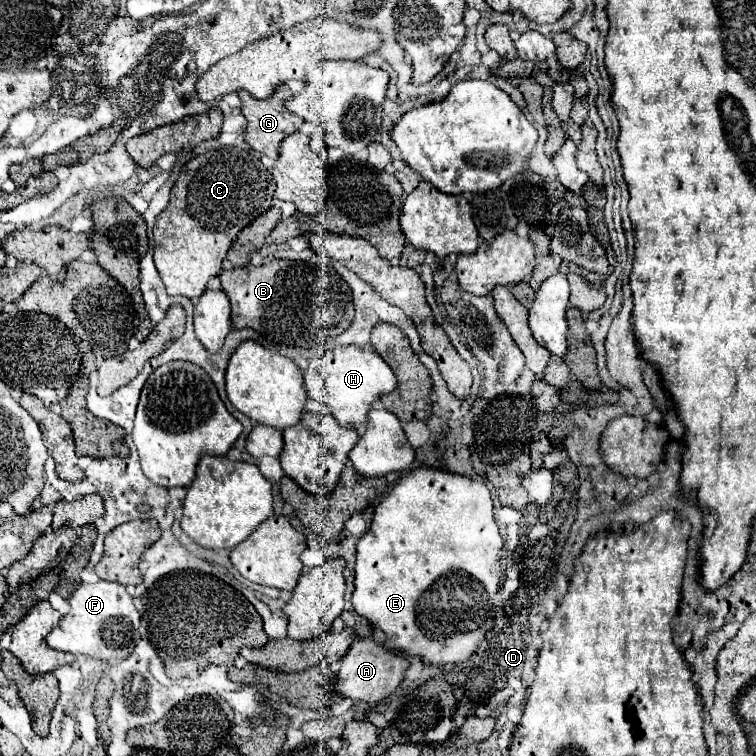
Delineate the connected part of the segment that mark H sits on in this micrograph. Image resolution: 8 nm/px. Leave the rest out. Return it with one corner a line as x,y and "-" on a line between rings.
342,346
312,358
308,370
304,372
304,384
308,396
316,402
326,404
340,426
364,428
372,402
378,400
382,394
392,392
398,382
390,366
372,348

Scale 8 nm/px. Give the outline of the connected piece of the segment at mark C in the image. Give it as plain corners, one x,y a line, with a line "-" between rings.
220,148
212,150
202,156
194,156
180,172
168,206
164,212
156,218
154,226
154,264
158,268
158,274
162,282
168,288
168,294
172,296
186,296
186,298
200,298
206,290
206,282
212,276
218,276
222,272
222,260
228,254
228,248
236,242
236,236
244,226
252,224
256,216
262,216
272,206
274,198
274,178
266,170
262,156
258,152
252,152
250,148

